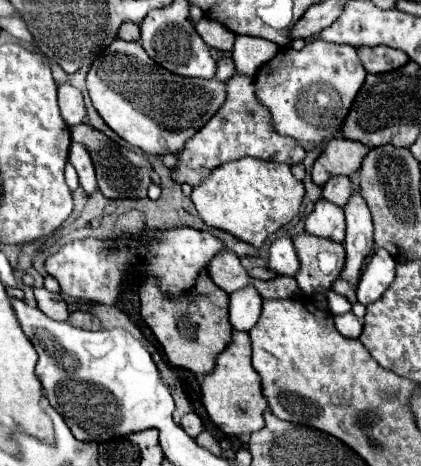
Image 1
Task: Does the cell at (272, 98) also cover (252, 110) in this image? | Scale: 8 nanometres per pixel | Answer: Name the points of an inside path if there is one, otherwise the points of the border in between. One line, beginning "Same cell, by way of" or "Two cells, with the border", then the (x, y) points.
Two cells, with the border (255, 77), (258, 100), (270, 111), (274, 121), (274, 128), (280, 134), (299, 140), (307, 151)

